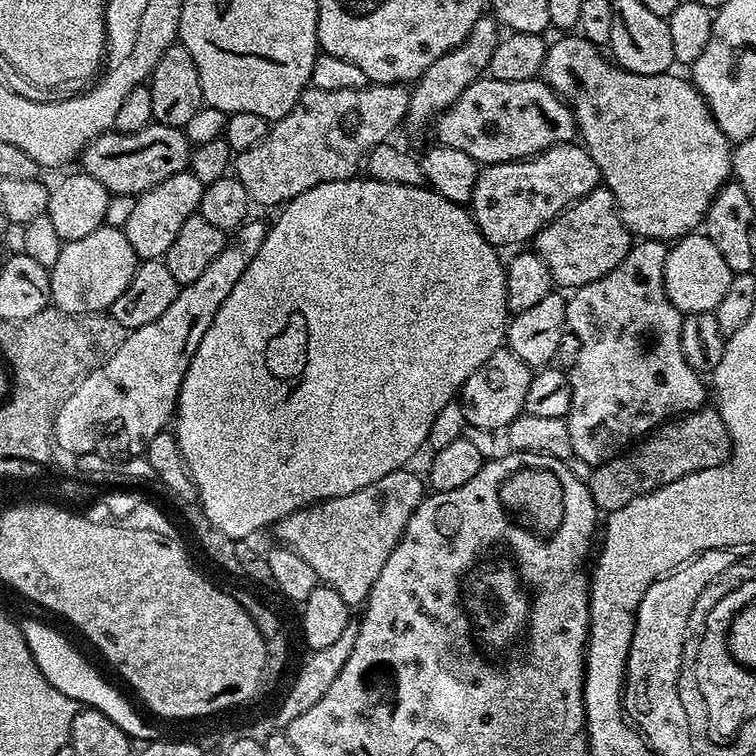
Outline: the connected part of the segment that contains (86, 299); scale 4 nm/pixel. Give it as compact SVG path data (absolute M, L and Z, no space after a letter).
M105 226L94 230L94 234L86 234L86 238L67 241L50 270L51 303L70 314L111 309L118 294L130 286L137 263L134 246L130 246L130 238L126 238L123 228Z

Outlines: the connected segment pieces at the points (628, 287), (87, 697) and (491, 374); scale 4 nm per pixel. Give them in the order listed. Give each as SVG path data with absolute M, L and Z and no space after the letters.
M637 239L633 243L631 250L626 254L626 258L622 258L622 262L618 266L614 266L614 270L610 270L610 274L598 278L598 282L590 282L586 286L575 289L567 297L567 331L578 334L580 349L578 350L578 358L572 363L568 372L568 381L570 382L572 393L570 394L570 410L566 419L570 430L570 446L572 447L573 457L577 461L580 459L582 463L588 464L587 466L604 464L610 458L620 455L633 442L659 428L661 424L677 416L682 416L686 412L697 412L698 409L705 407L704 384L700 381L703 380L701 373L692 369L690 362L686 362L686 354L682 354L682 322L684 321L685 313L676 309L674 302L670 302L670 298L664 289L664 267L666 266L668 250L669 245L665 241Z
M36 618L21 619L19 625L35 664L56 690L83 707L98 709L133 741L151 742L159 739L160 732L138 714L129 700L87 661L60 631Z
M501 346L489 360L478 366L478 370L474 370L474 374L470 374L470 378L466 378L464 387L458 393L467 427L481 428L484 432L507 429L523 413L526 390L530 390L533 375L533 369L526 362L508 351L507 347Z

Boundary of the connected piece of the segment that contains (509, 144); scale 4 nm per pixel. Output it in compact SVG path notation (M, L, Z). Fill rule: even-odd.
M491 78L475 80L445 112L434 121L436 136L441 145L470 154L477 164L504 164L508 160L531 158L553 144L566 144L578 136L576 118L571 108L561 100L560 95L543 79L523 80L522 82L502 82Z

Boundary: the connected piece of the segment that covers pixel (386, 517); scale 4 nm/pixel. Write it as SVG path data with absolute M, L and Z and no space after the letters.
M402 467L345 496L329 496L319 504L299 508L275 525L274 533L280 539L277 541L302 554L310 562L317 581L336 591L342 602L363 605L378 574L382 574L382 566L386 566L386 558L398 546L410 514L414 514L426 495L425 481L408 471Z

